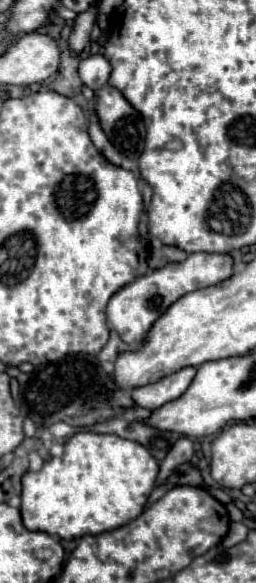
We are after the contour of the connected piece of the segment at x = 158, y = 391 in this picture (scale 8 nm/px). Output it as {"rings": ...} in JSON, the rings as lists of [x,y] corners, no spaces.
{"rings":[[[186,366],[166,378],[160,378],[154,384],[146,384],[146,386],[136,386],[130,390],[130,396],[134,400],[134,404],[154,410],[160,408],[162,404],[178,398],[180,394],[184,394],[184,390],[190,386],[192,378],[196,374],[196,368]]]}

